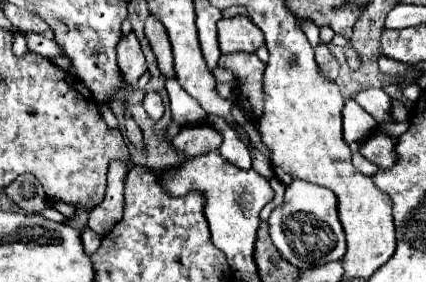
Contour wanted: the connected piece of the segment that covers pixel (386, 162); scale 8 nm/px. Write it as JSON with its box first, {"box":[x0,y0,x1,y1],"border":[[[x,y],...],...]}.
{"box":[359,131,397,169],"border":[[[373,131],[365,141],[361,141],[359,153],[369,159],[371,163],[375,163],[381,169],[389,169],[393,167],[393,163],[397,161],[397,153],[395,153],[395,143],[397,139],[391,135],[385,135],[381,131]]]}

